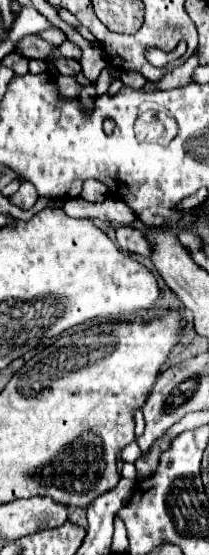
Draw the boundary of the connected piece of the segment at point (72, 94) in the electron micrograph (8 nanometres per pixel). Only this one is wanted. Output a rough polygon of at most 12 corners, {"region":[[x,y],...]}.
{"region":[[58,76],[60,94],[76,98],[84,90],[74,76]]}

